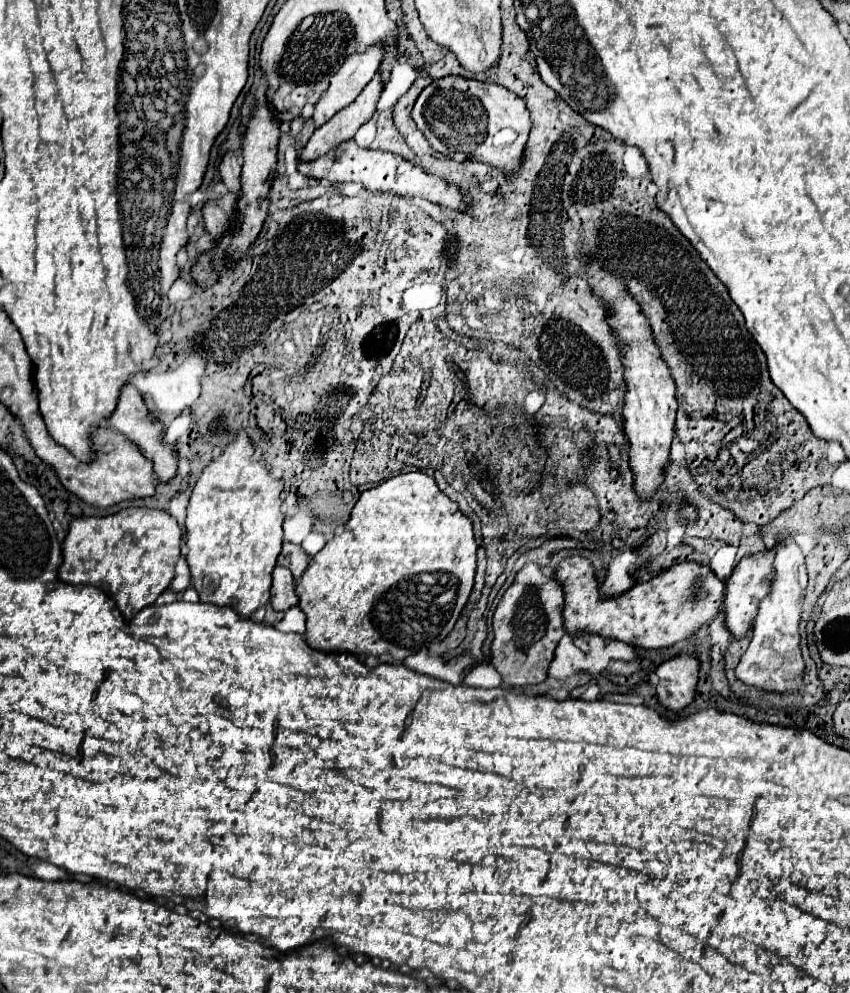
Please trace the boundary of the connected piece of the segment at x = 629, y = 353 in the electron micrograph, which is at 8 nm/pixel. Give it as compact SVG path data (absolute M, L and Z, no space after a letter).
M599 262L587 264L589 290L601 302L607 304L609 310L609 328L621 348L621 364L625 368L625 404L623 404L623 420L625 434L629 438L629 460L635 476L635 490L641 496L653 494L661 484L661 470L669 460L669 448L675 432L675 382L671 378L669 366L661 358L661 350L655 344L651 324L643 316L639 302L625 290L625 286L607 272Z

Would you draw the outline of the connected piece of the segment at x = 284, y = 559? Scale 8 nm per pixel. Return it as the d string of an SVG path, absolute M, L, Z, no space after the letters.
M283 542L283 552L281 552L281 558L279 558L279 564L289 568L295 576L295 580L301 578L301 574L305 572L305 568L309 566L309 556L305 554L305 550L297 544L289 544L289 542Z

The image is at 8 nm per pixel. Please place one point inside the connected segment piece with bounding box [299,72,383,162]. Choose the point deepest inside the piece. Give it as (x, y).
(344, 124)

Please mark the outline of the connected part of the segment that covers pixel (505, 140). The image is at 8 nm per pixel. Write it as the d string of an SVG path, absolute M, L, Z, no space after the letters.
M447 76L429 84L413 106L413 120L429 144L455 162L483 162L513 178L523 164L531 118L525 102L507 88L491 82Z

